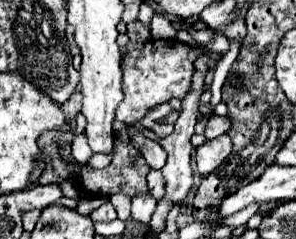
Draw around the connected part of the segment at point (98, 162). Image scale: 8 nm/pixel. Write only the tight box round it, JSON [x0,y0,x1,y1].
[87,150,114,169]

